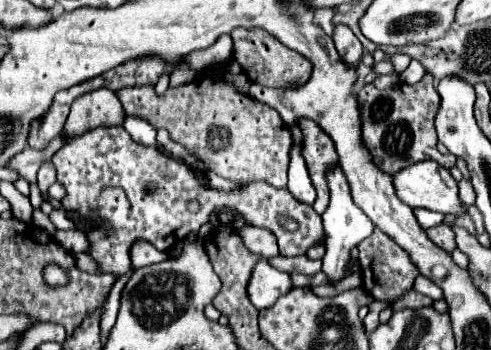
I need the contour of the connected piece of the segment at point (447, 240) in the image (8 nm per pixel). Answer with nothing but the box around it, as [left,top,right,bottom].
[431,225,455,253]

